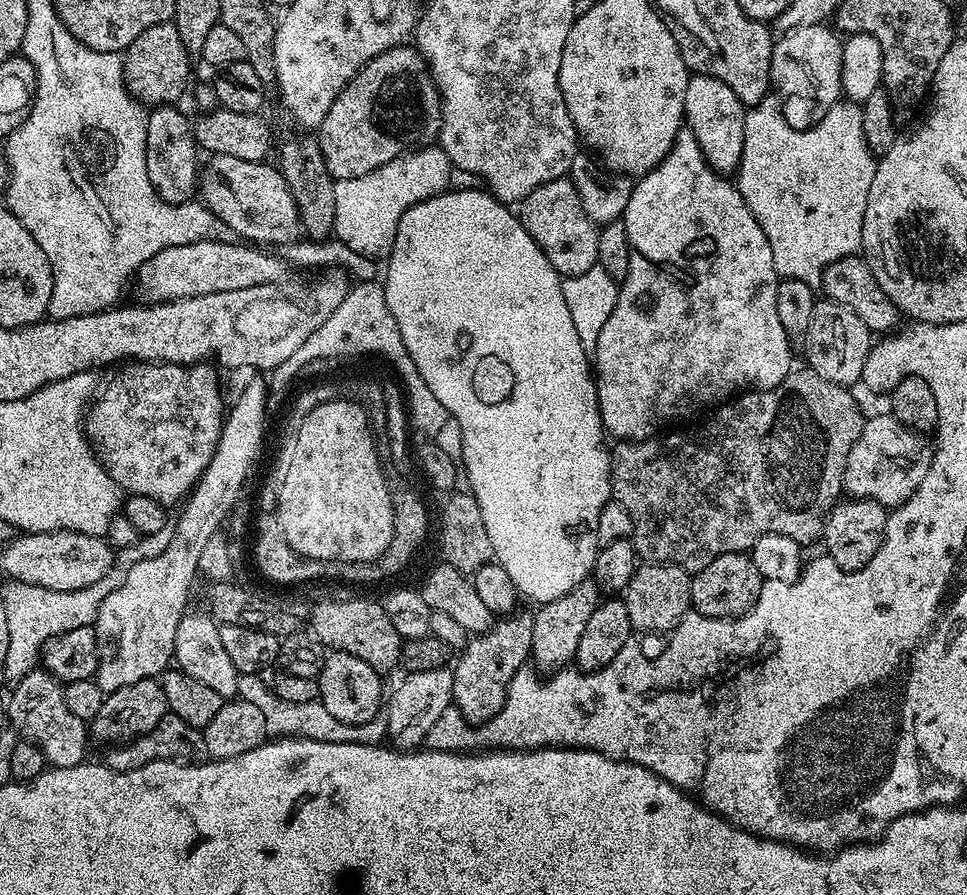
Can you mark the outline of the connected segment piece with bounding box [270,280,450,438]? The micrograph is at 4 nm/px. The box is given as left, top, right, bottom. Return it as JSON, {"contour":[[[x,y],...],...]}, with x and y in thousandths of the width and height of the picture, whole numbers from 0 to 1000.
{"contour":[[[381,313],[377,317],[365,316],[359,328],[354,333],[350,346],[296,400],[296,404],[289,407],[280,417],[279,434],[282,439],[290,438],[310,416],[313,407],[323,407],[326,402],[347,402],[351,398],[376,398],[382,393],[385,398],[394,398],[402,402],[410,410],[416,428],[422,432],[422,465],[426,474],[438,486],[438,489],[451,489],[459,478],[459,473],[464,473],[465,466],[459,451],[449,445],[449,436],[441,431],[436,418],[432,418],[432,409],[428,409],[428,400],[420,391],[416,382],[416,373],[410,363],[407,351],[399,342],[399,328],[396,316]]]}

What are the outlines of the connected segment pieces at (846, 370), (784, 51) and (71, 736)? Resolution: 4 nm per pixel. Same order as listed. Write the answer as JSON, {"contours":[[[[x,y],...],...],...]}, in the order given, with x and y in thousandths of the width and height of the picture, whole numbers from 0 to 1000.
{"contours":[[[[852,333],[842,342],[829,388],[831,388],[831,398],[836,401],[835,410],[839,416],[863,429],[885,431],[889,429],[891,409],[896,409],[896,400],[903,383],[903,372],[899,371],[891,355],[883,351],[883,346]]],[[[855,26],[839,27],[838,29],[821,29],[815,36],[807,36],[805,44],[798,50],[798,93],[801,102],[806,106],[814,136],[817,136],[817,141],[821,141],[822,143],[839,143],[841,139],[845,139],[846,135],[852,132],[855,125],[859,125],[866,120],[863,117],[865,111],[870,111],[871,107],[871,56],[873,51],[870,41],[859,30],[857,30],[858,32],[856,30],[857,28]]],[[[36,749],[19,761],[11,772],[12,779],[8,782],[8,800],[13,809],[11,812],[24,826],[38,831],[53,857],[71,858],[88,853],[90,845],[87,844],[93,832],[92,810],[81,802],[81,798],[72,798],[63,761],[51,751]]]]}

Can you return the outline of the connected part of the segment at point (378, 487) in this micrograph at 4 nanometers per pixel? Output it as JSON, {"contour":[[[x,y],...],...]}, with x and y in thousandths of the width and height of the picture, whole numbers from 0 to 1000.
{"contour":[[[341,451],[330,456],[319,467],[310,485],[309,501],[299,509],[298,536],[295,536],[294,551],[291,555],[291,581],[294,582],[295,594],[298,602],[312,617],[316,618],[319,626],[350,626],[354,630],[384,630],[391,625],[405,604],[407,597],[407,570],[404,565],[404,549],[400,545],[400,535],[397,533],[391,507],[388,505],[388,489],[385,485],[384,474],[380,460],[374,453],[369,451]]]}

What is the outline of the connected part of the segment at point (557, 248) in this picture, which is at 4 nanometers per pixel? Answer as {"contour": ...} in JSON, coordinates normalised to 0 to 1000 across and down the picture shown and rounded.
{"contour":[[[587,197],[556,208],[556,212],[538,225],[536,240],[544,261],[556,270],[560,284],[569,288],[569,297],[573,297],[580,309],[606,306],[606,302],[617,298],[620,261],[606,235],[602,235],[594,203]]]}

